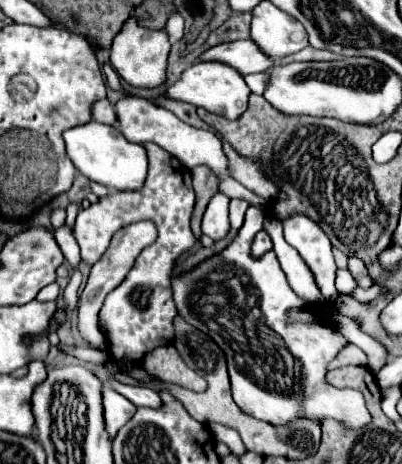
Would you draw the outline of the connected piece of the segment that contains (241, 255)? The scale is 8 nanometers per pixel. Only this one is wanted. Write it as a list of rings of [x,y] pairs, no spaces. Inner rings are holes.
[[[249,206],[241,230],[223,252],[199,262],[189,272],[171,276],[173,300],[177,312],[185,322],[193,324],[195,328],[211,336],[217,342],[217,346],[225,352],[233,400],[243,414],[269,422],[273,426],[289,424],[291,420],[297,418],[309,418],[315,422],[321,422],[323,418],[345,420],[347,410],[343,402],[343,390],[331,386],[325,380],[325,376],[327,376],[327,364],[349,344],[349,340],[333,324],[325,324],[317,306],[311,304],[307,306],[305,300],[301,300],[291,290],[273,250],[259,260],[251,258],[249,254],[251,240],[263,229],[264,220],[265,213],[261,208]],[[291,310],[311,312],[315,318],[311,322],[289,322]]]

